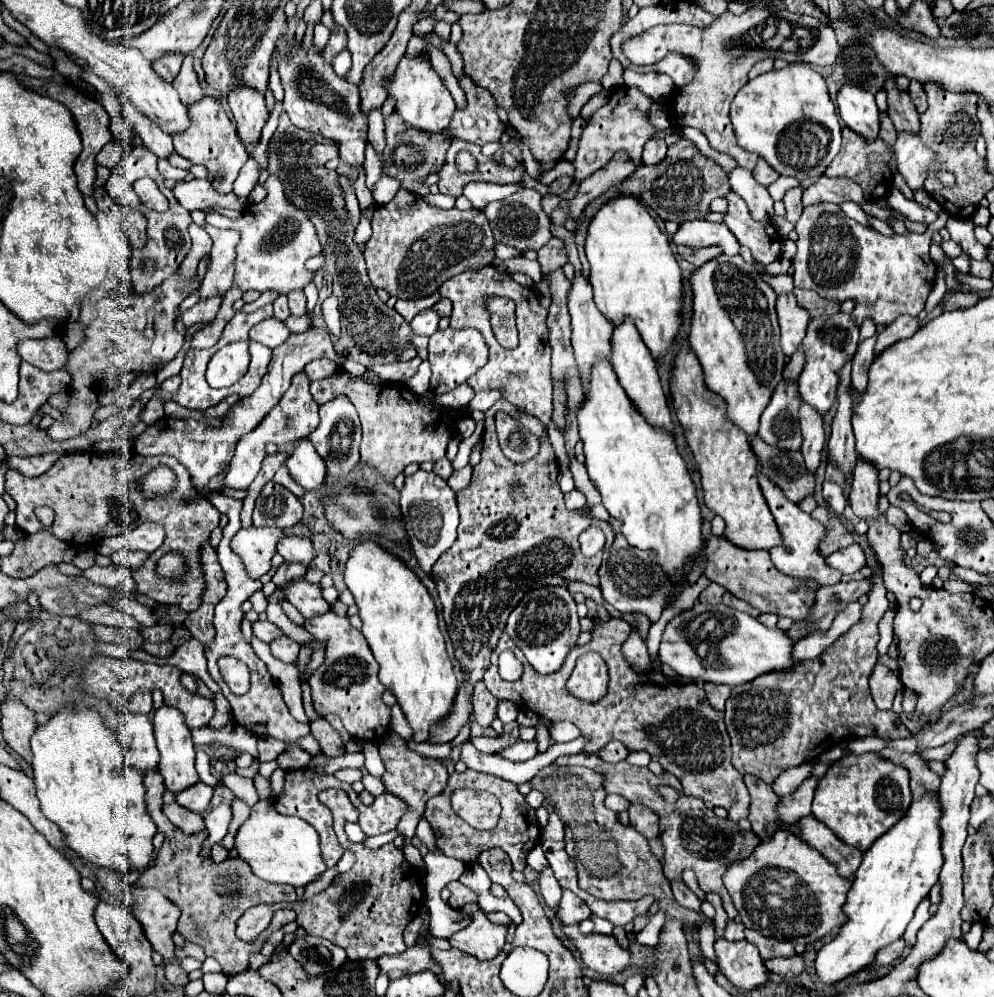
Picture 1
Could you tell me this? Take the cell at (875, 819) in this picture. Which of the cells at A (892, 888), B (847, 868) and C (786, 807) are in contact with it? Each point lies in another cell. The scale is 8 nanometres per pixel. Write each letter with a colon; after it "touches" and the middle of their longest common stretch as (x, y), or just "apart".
A: touches (891, 827)
B: touches (836, 835)
C: touches (813, 797)

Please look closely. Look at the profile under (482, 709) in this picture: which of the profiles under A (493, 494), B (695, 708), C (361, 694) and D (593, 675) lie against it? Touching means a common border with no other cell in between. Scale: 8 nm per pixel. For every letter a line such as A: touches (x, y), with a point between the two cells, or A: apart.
A: touches (472, 692)
B: touches (489, 691)
C: apart
D: apart

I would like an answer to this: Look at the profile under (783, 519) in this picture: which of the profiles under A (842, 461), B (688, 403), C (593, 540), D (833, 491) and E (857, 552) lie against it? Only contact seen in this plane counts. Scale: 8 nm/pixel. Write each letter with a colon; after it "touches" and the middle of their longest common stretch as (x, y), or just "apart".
A: apart
B: touches (769, 509)
C: apart
D: apart
E: touches (833, 567)

